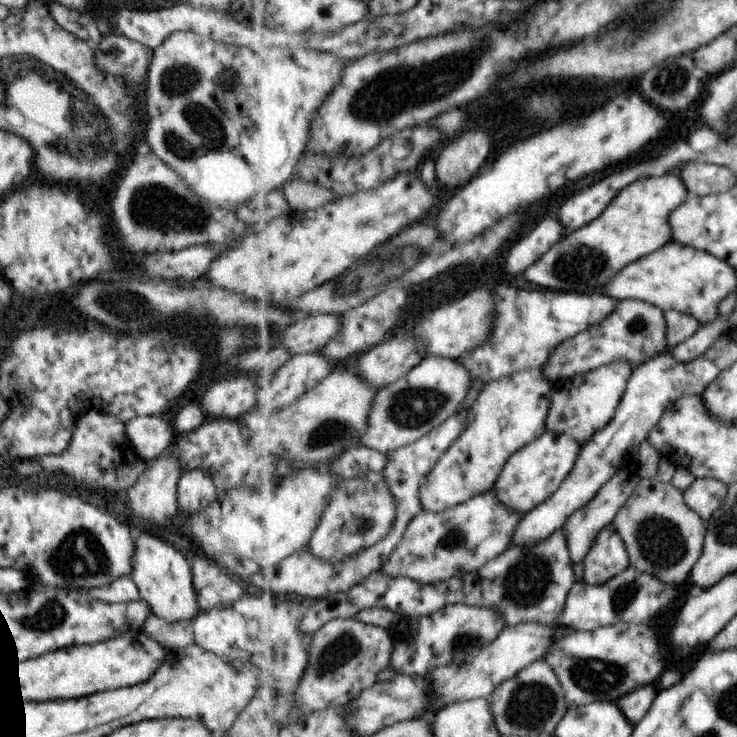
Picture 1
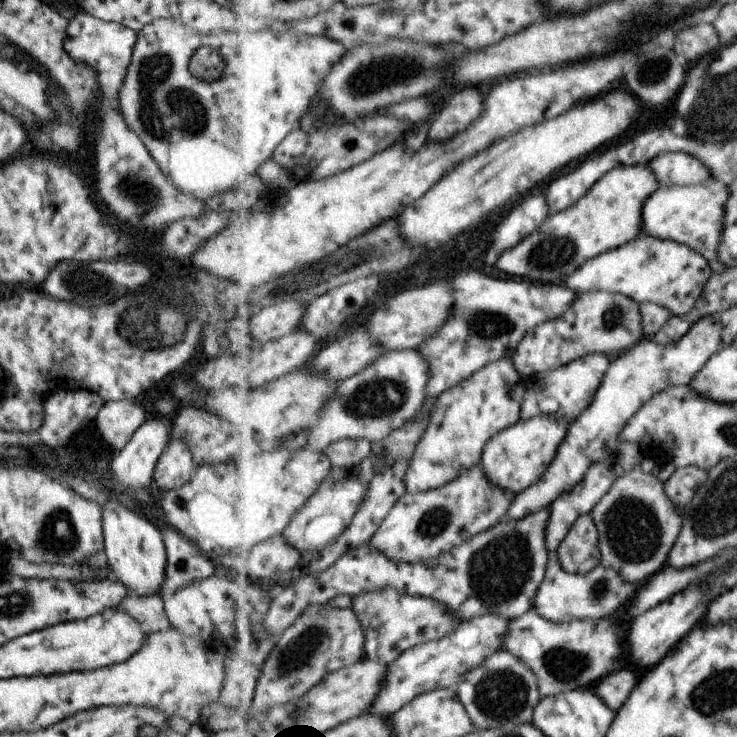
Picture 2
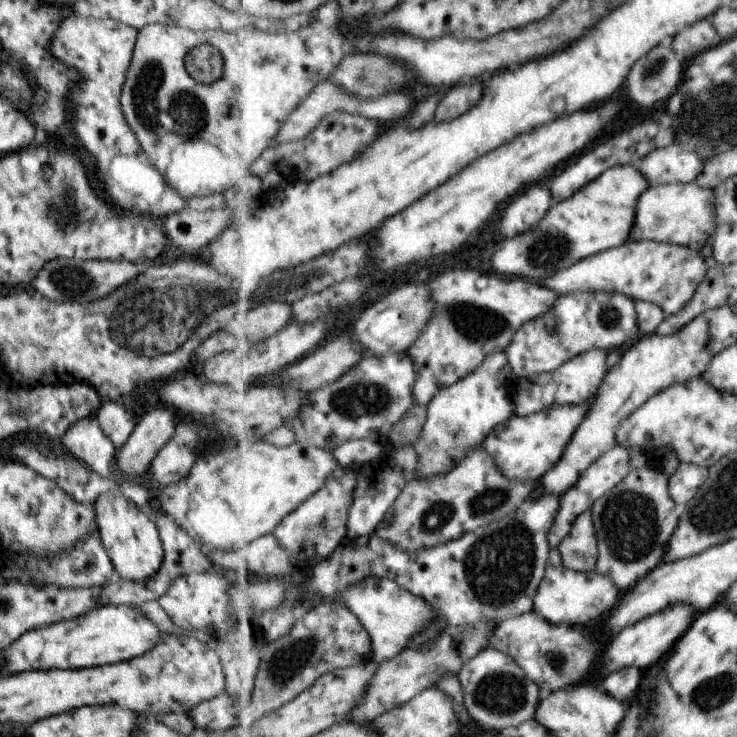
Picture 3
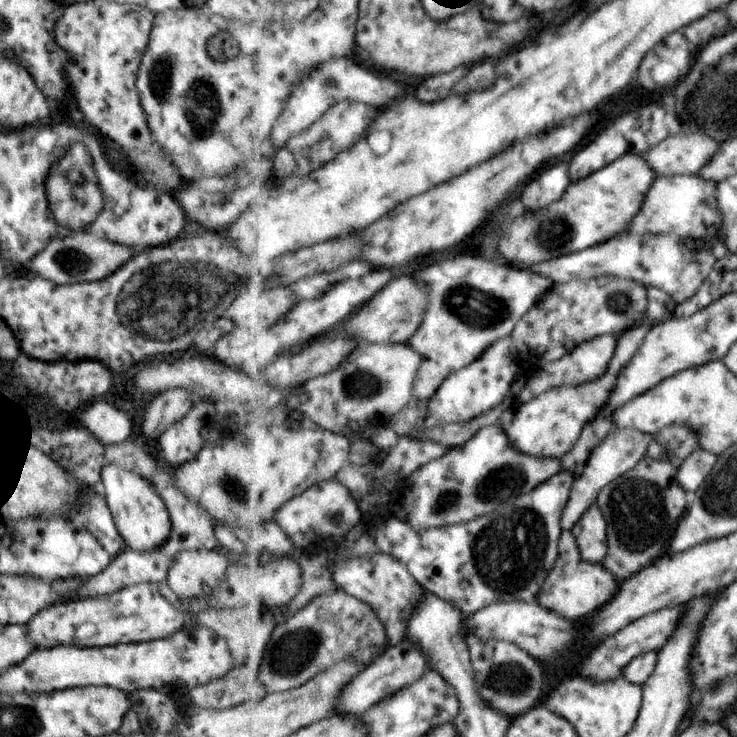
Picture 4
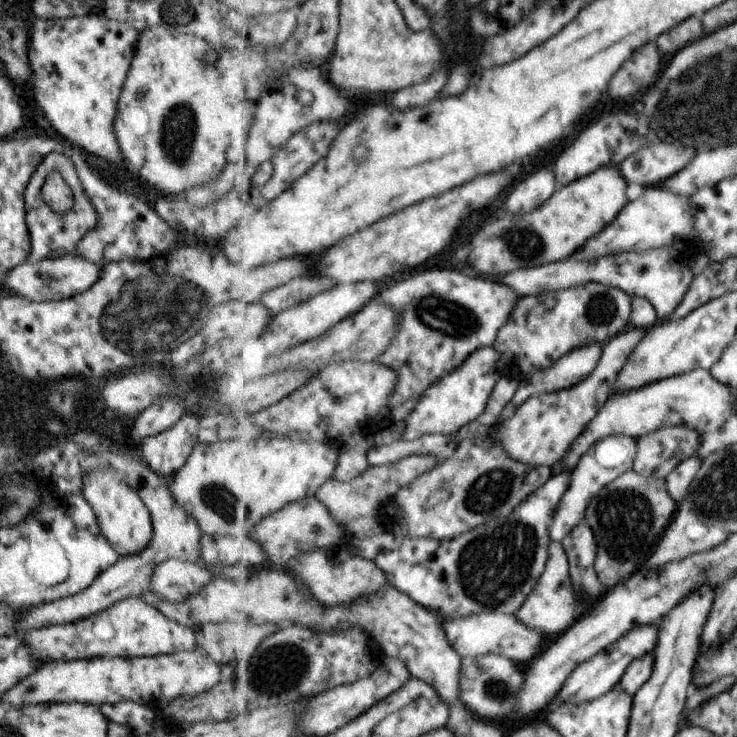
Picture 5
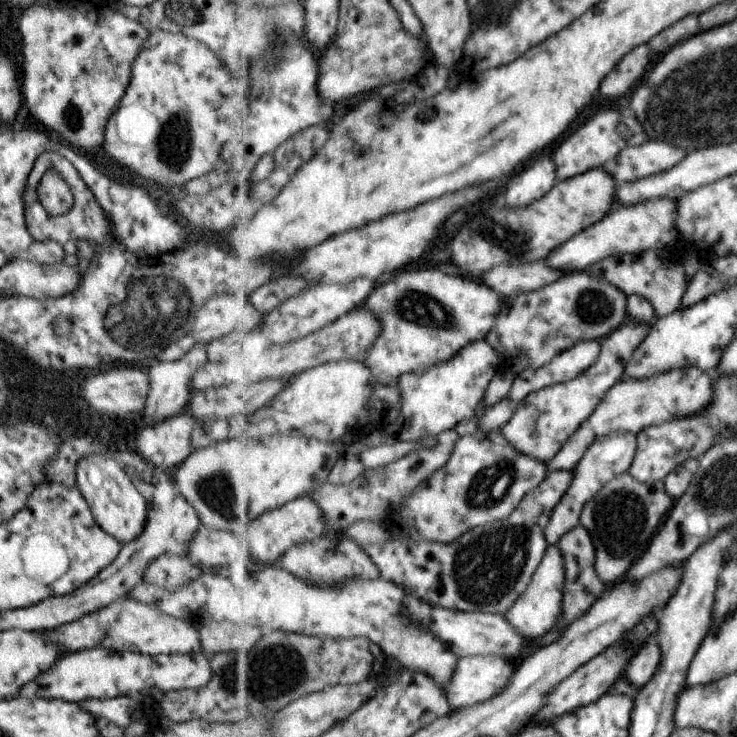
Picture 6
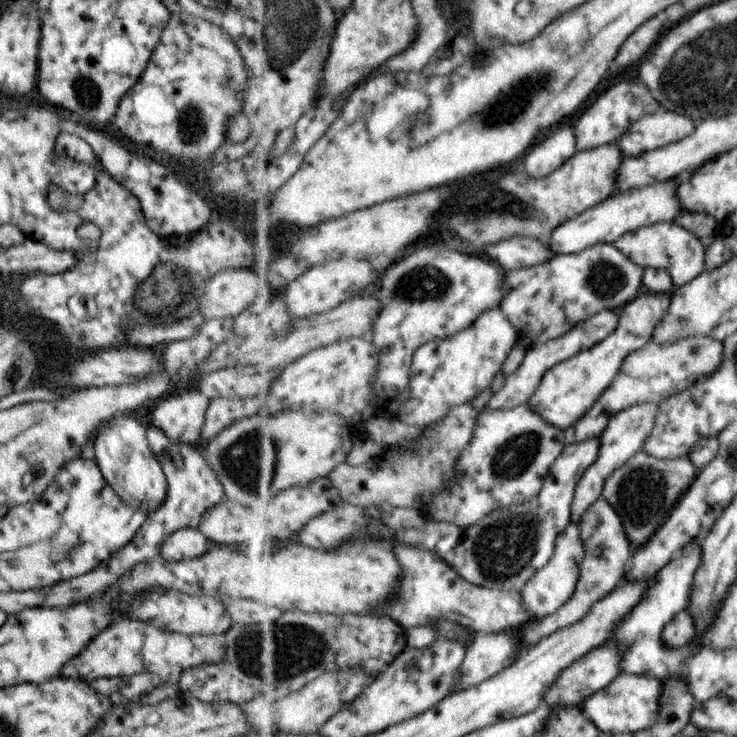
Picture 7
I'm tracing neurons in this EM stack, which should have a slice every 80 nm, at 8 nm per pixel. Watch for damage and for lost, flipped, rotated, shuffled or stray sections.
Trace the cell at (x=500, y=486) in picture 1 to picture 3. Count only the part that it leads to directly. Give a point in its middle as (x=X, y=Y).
(x=530, y=445)

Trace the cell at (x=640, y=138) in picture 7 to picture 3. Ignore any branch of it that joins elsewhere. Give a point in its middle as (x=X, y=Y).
(x=673, y=165)

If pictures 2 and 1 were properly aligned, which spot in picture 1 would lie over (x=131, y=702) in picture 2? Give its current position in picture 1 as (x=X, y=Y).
(x=157, y=718)

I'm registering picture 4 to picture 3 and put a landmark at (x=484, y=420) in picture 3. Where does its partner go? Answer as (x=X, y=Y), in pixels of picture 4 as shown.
(x=497, y=407)

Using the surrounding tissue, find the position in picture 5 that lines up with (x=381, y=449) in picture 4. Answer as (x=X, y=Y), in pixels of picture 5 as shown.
(x=369, y=463)

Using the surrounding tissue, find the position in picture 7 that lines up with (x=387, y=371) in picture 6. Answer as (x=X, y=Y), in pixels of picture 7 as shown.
(x=408, y=348)

